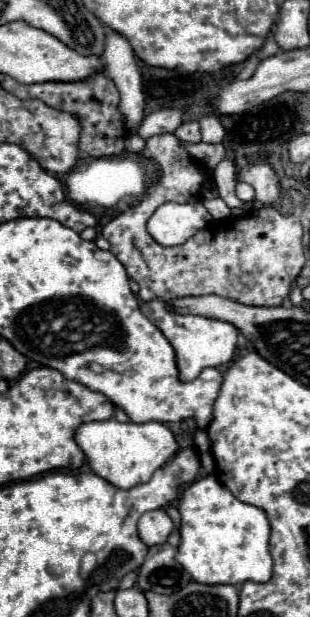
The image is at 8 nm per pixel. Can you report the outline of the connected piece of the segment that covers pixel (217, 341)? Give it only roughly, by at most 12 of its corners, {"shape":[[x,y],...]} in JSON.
{"shape":[[162,299],[142,313],[174,347],[180,381],[234,355],[238,329],[180,315]]}

